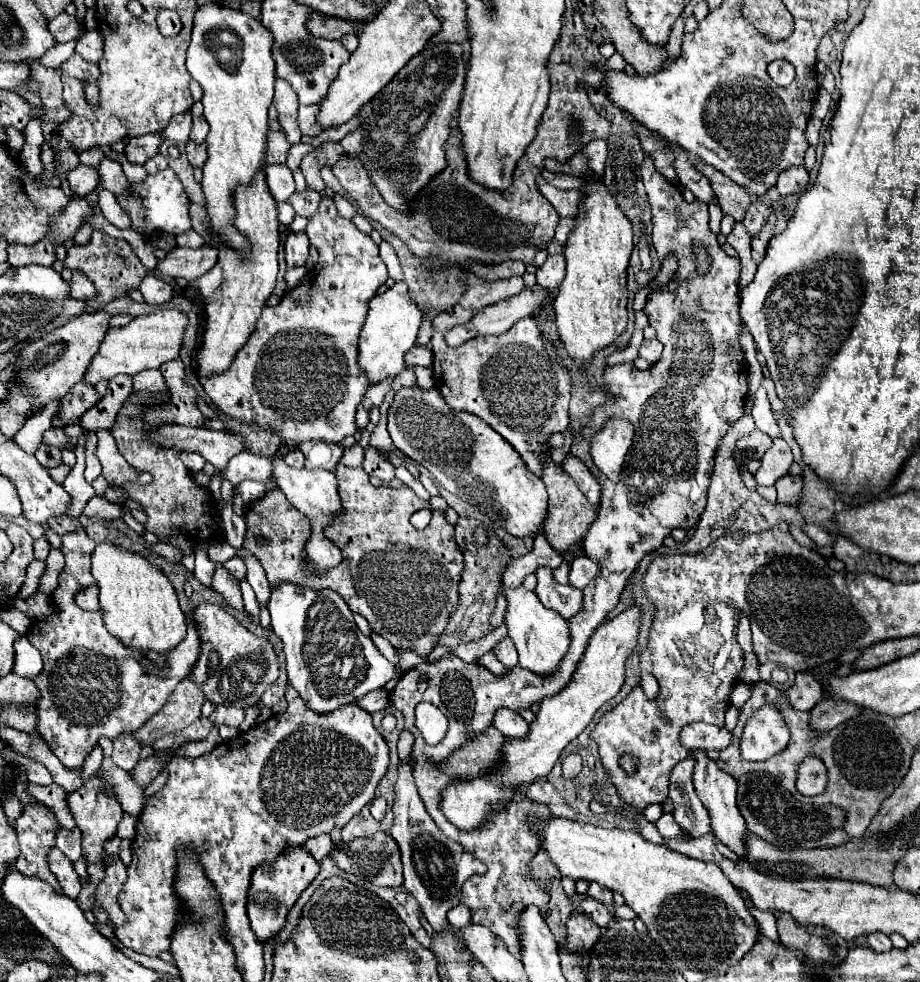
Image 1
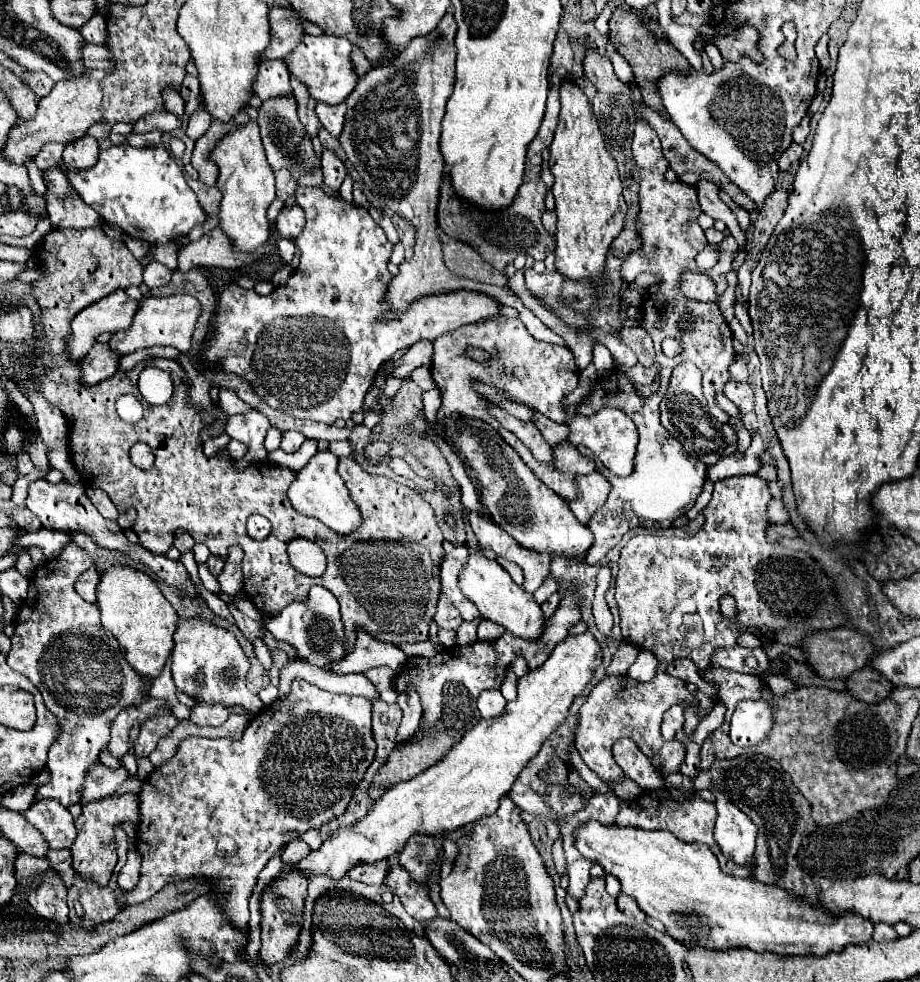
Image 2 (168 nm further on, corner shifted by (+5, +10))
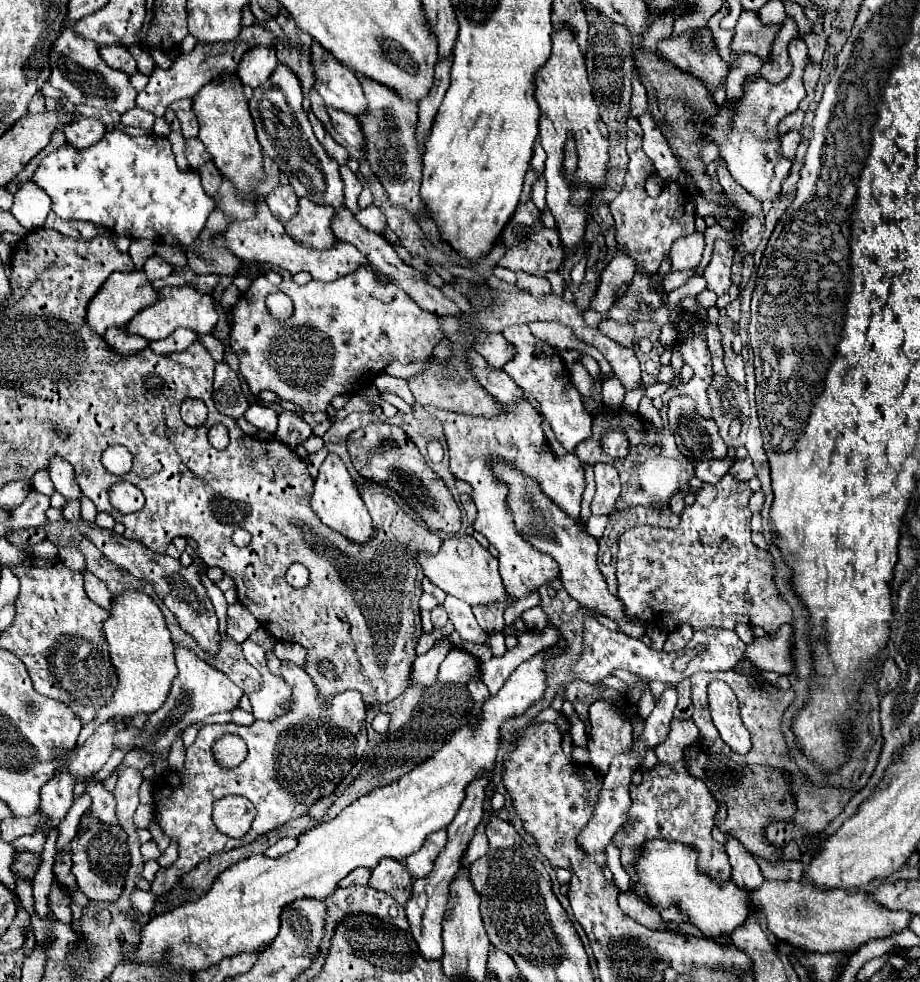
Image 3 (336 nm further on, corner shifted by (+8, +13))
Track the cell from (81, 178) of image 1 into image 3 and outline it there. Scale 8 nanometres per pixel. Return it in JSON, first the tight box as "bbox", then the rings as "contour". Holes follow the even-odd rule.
{"bbox":[64,116,108,148],"contour":[[[78,116],[64,126],[64,134],[66,134],[68,142],[72,142],[72,146],[76,146],[76,148],[88,148],[88,146],[100,142],[100,138],[104,138],[106,132],[108,130],[106,130],[104,122],[100,122],[96,118],[86,118],[86,116]]]}

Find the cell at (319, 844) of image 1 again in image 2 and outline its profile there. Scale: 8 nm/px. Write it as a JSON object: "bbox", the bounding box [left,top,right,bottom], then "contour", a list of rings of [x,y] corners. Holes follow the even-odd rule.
{"bbox":[281,839,311,865],"contour":[[[295,839],[289,845],[285,845],[285,849],[281,853],[281,859],[283,859],[285,865],[291,865],[291,863],[299,863],[309,853],[311,853],[311,847],[303,839]]]}

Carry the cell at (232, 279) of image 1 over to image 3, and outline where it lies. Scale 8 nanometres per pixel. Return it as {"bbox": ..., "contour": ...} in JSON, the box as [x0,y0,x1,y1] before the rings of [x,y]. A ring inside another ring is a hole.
{"bbox":[192,74,264,200],"contour":[[[222,74],[218,82],[206,84],[194,98],[192,110],[200,124],[198,138],[204,142],[206,150],[212,154],[216,168],[236,184],[250,200],[256,198],[254,186],[264,180],[262,172],[262,148],[254,132],[254,122],[248,112],[248,100],[242,92],[242,84],[234,74]]]}

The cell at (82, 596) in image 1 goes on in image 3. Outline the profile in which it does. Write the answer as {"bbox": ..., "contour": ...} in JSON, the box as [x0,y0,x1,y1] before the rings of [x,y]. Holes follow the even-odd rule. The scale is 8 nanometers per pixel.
{"bbox":[84,572,112,610],"contour":[[[92,572],[84,574],[84,590],[86,590],[86,594],[88,594],[88,598],[92,602],[96,602],[98,606],[102,606],[104,610],[110,610],[110,606],[112,606],[112,594],[108,592],[106,584],[102,580],[98,580]]]}

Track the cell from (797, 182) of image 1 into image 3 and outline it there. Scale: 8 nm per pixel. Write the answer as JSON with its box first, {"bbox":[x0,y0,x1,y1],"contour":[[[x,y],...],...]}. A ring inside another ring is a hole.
{"bbox":[780,130,800,158],"contour":[[[790,130],[786,132],[782,138],[780,138],[780,148],[782,148],[782,154],[786,158],[794,158],[796,156],[796,148],[800,144],[800,134],[796,130]]]}

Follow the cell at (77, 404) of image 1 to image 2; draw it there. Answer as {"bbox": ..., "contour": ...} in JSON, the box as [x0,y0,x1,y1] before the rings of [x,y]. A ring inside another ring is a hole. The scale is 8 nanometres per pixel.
{"bbox":[81,345,119,387],"contour":[[[95,345],[91,353],[81,361],[81,385],[91,387],[109,379],[117,371],[119,357],[107,349],[107,345]]]}

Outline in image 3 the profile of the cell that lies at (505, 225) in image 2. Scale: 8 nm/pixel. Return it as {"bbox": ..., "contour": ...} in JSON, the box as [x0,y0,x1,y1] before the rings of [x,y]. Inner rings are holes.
{"bbox":[498,200,566,276],"contour":[[[528,200],[524,206],[518,206],[512,220],[508,222],[508,226],[502,232],[502,240],[506,242],[508,252],[498,264],[504,268],[510,268],[514,272],[522,270],[522,272],[528,272],[534,276],[544,276],[546,272],[558,272],[560,264],[564,262],[564,256],[566,256],[558,230],[548,230],[542,226],[540,210],[534,206],[532,200]]]}

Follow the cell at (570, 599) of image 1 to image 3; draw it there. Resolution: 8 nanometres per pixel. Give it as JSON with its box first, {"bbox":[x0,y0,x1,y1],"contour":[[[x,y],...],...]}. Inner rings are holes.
{"bbox":[522,606,546,630],"contour":[[[536,606],[536,608],[526,610],[522,614],[522,622],[526,624],[528,630],[544,630],[546,628],[546,614],[542,612],[540,606]]]}

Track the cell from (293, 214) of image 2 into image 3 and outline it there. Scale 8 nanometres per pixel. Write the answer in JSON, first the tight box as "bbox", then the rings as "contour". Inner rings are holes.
{"bbox":[264,184,298,224],"contour":[[[280,184],[274,190],[270,190],[264,200],[266,200],[270,212],[274,214],[274,218],[280,220],[282,224],[286,224],[288,218],[292,218],[292,214],[296,214],[296,210],[298,210],[298,196],[294,194],[292,186]]]}

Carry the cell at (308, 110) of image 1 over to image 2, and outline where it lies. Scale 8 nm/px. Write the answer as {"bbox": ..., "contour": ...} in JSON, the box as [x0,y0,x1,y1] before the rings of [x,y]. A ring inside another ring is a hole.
{"bbox":[315,103,345,137],"contour":[[[317,103],[315,113],[321,121],[321,125],[335,137],[339,137],[341,129],[343,129],[343,121],[345,121],[345,103],[337,103],[337,105],[327,105],[327,103]]]}

